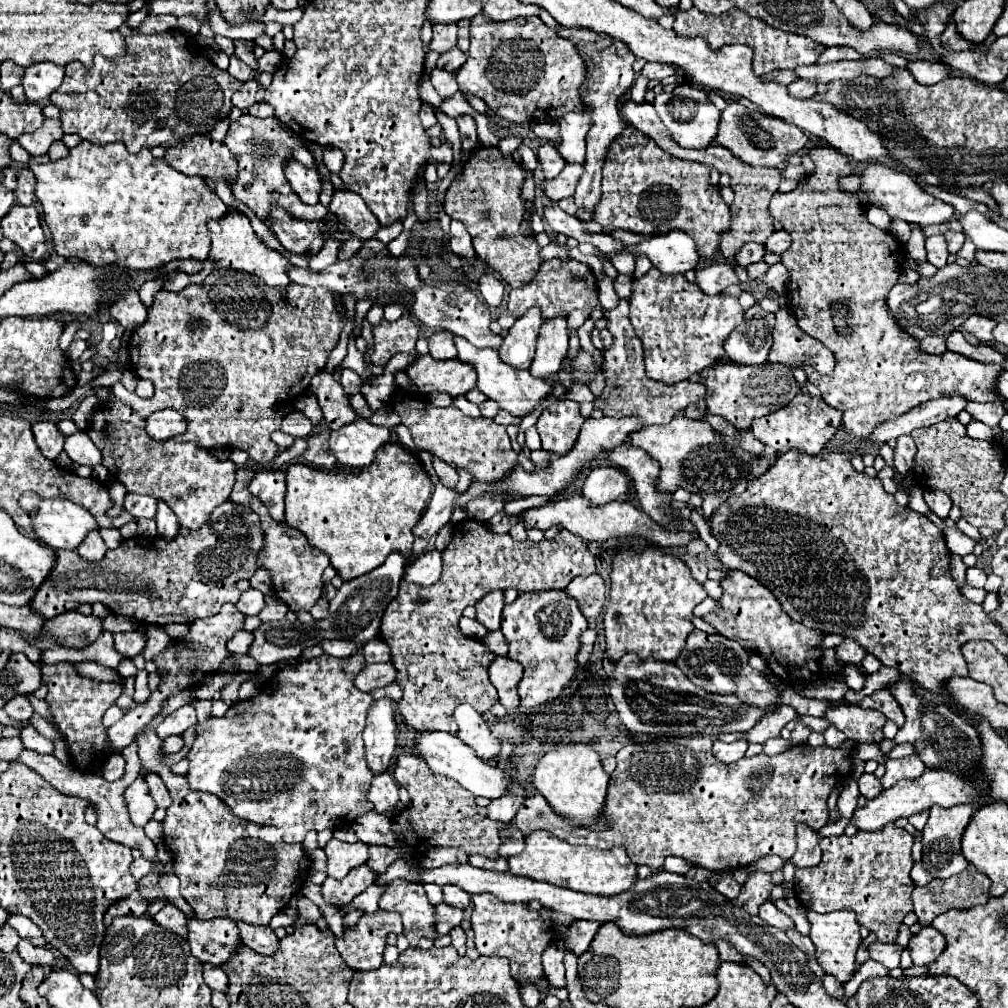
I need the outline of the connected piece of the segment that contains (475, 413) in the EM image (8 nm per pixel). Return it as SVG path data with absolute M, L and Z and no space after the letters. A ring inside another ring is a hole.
M458 396L454 398L453 404L459 408L466 416L473 418L481 416L479 407L476 404L468 401L465 396Z

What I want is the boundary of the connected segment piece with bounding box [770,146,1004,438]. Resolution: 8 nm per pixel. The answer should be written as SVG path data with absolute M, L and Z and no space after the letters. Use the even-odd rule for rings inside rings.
M826 146L826 148L812 148L808 156L810 156L812 162L814 162L814 172L808 174L804 180L800 180L800 184L798 184L796 190L792 190L792 192L788 192L788 194L776 192L776 194L772 196L772 202L770 202L770 214L772 214L774 220L780 220L780 222L784 224L784 230L792 236L792 246L782 254L782 264L788 268L790 278L792 278L790 284L788 284L788 292L786 292L786 294L788 294L788 310L790 310L792 316L796 318L798 328L802 328L802 330L804 330L806 334L810 334L812 338L818 338L818 340L820 340L824 346L828 346L828 348L834 352L834 356L836 356L836 368L834 368L830 374L818 374L818 372L816 372L814 368L810 368L810 366L806 366L806 368L802 368L802 370L804 370L806 378L808 378L814 386L820 388L824 402L826 402L828 406L832 406L832 408L844 412L844 414L842 414L842 424L844 424L846 432L852 434L852 436L858 436L858 438L866 438L866 436L870 436L870 430L874 430L882 420L898 418L898 416L902 416L904 412L908 412L908 410L912 410L912 408L916 408L916 406L920 406L920 404L924 404L924 402L928 402L928 400L936 400L936 398L944 398L944 396L960 396L960 398L970 400L970 402L1000 402L1000 404L1004 404L1004 400L998 400L998 396L990 396L990 384L994 382L994 376L998 376L998 372L1002 372L1002 366L1000 366L1000 364L978 364L976 360L966 360L964 356L958 356L956 352L950 352L950 350L944 352L942 356L934 356L934 354L922 352L922 350L920 350L920 340L914 338L914 336L910 336L906 330L900 328L900 324L894 320L892 312L888 310L886 298L888 298L888 292L892 290L892 286L898 282L898 278L900 278L900 274L902 274L902 264L906 262L906 248L904 248L904 244L902 244L898 238L894 238L890 232L872 226L872 224L868 222L868 218L866 218L866 208L864 208L864 204L855 197L850 198L849 196L852 196L852 194L846 194L846 192L840 188L840 178L854 174L852 162L850 162L848 156L842 156L840 152L834 152L834 148L830 148L830 146ZM834 302L846 302L848 308L850 308L850 316L848 316L850 334L846 334L846 336L840 334L840 332L836 330L834 322L832 322L832 304L834 304Z

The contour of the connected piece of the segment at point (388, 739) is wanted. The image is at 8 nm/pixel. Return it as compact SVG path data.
M388 698L376 700L370 708L368 724L364 730L366 760L372 774L382 774L390 768L390 760L396 748L396 704Z

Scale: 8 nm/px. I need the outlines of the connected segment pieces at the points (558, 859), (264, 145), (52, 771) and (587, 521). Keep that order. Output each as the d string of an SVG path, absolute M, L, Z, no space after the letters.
M536 830L528 834L526 848L522 850L522 854L508 858L508 866L510 874L514 876L526 876L538 882L548 882L554 886L598 896L614 896L628 890L636 882L636 864L626 856L622 846L614 846L610 850L598 850L592 846L570 846L546 830Z
M242 114L238 120L234 120L230 124L224 144L234 152L234 156L238 156L238 180L232 184L232 192L256 216L260 216L260 220L266 220L266 214L270 214L270 208L274 208L274 206L290 210L290 214L300 220L325 219L329 210L321 203L319 203L319 208L302 204L302 200L298 200L298 196L294 196L294 192L290 192L290 184L286 184L286 176L282 176L282 160L286 160L286 156L290 156L292 148L302 146L302 142L278 118L262 120L252 114Z
M132 742L130 746L126 746L122 750L122 754L126 756L126 772L120 780L116 782L106 782L102 778L100 772L82 772L82 770L76 770L76 768L70 768L70 766L64 766L56 756L50 756L50 754L38 754L34 750L24 750L22 756L18 758L22 764L26 764L28 768L32 768L34 772L38 772L48 784L52 784L60 794L66 794L66 796L78 796L78 798L84 798L84 800L90 800L90 804L94 806L96 814L98 814L98 824L96 828L106 834L106 838L114 840L114 842L122 842L126 846L132 846L132 848L138 848L142 852L142 856L146 856L154 868L162 870L162 864L158 860L152 860L156 856L156 846L154 842L144 834L142 828L134 828L130 824L130 820L126 818L126 806L124 806L124 792L126 788L136 780L142 764L138 760L138 754L136 754L136 744Z
M574 494L570 498L562 498L562 500L552 500L540 508L528 508L522 510L522 522L526 528L538 528L538 530L548 530L552 526L556 528L564 528L568 532L572 532L574 536L584 538L586 542L604 542L608 538L624 538L624 536L642 536L650 542L654 542L660 548L668 548L668 550L682 550L686 548L686 544L692 540L692 536L688 532L680 534L680 532L666 532L662 528L658 528L654 522L648 520L648 516L634 508L630 502L608 502L604 506L592 506L588 498Z

